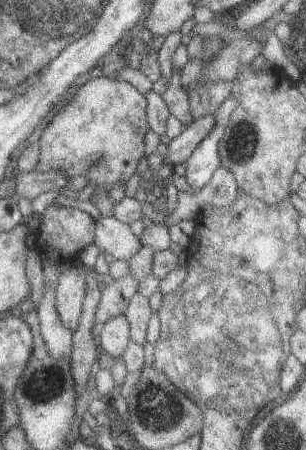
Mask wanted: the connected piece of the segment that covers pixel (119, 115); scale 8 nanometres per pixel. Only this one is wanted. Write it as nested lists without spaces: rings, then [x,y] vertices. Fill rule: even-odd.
[[[95,73],[71,93],[68,102],[55,113],[38,139],[36,172],[64,171],[68,177],[83,175],[95,181],[89,200],[101,216],[111,216],[110,187],[123,184],[133,173],[139,158],[144,155],[146,99],[132,85]],[[95,195],[95,196],[94,196]]]

